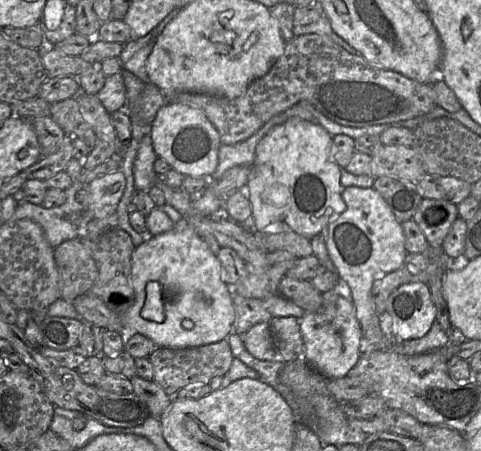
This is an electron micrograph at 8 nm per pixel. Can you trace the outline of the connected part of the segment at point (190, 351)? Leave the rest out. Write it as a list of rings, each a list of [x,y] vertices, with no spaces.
[[[227,339],[210,344],[188,347],[169,348],[158,346],[149,356],[154,370],[154,382],[169,396],[191,383],[209,384],[213,377],[223,376],[231,367],[234,356]]]

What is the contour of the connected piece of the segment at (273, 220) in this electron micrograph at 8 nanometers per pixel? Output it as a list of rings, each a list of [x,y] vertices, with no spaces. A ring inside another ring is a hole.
[[[291,117],[274,126],[257,144],[247,181],[254,224],[268,232],[294,231],[308,239],[327,230],[328,224],[346,209],[342,197],[341,170],[333,154],[332,136],[319,123]]]

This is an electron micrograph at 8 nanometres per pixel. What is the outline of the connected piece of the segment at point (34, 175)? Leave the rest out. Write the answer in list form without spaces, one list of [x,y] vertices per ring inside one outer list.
[[[67,135],[55,153],[41,157],[39,161],[24,170],[27,179],[47,180],[65,170],[73,157],[73,140],[73,137]]]

